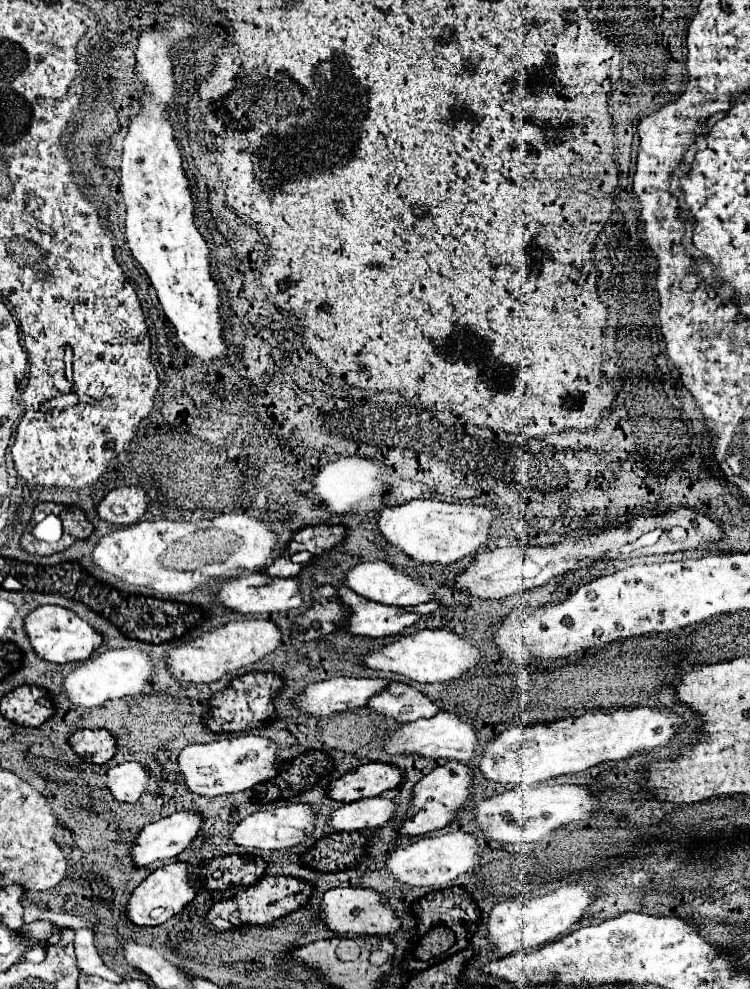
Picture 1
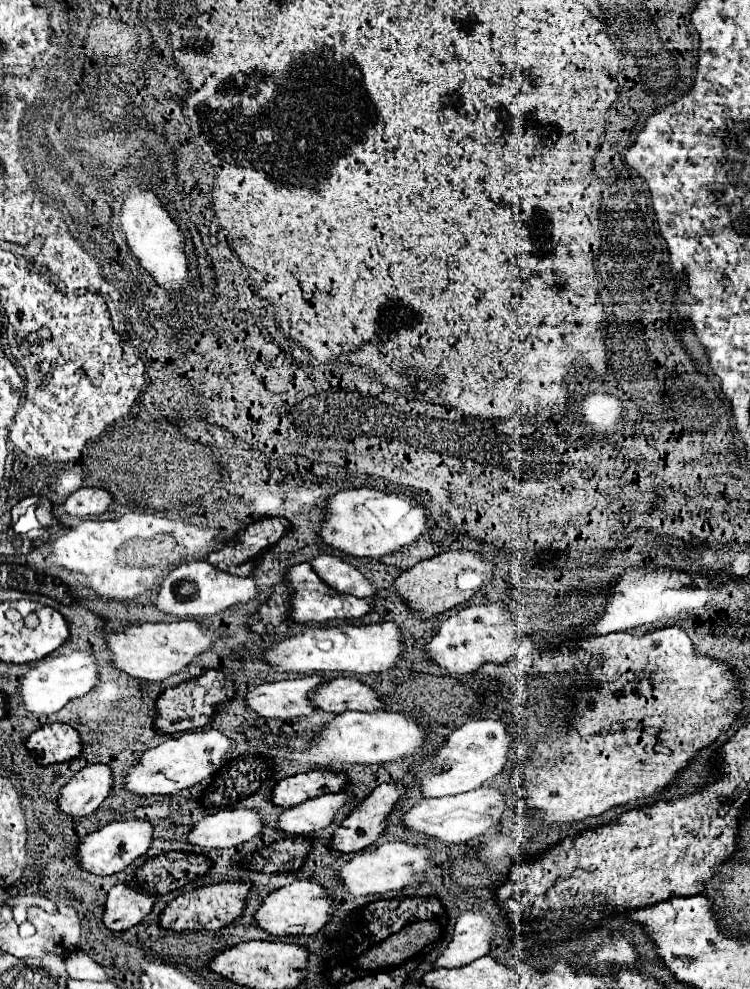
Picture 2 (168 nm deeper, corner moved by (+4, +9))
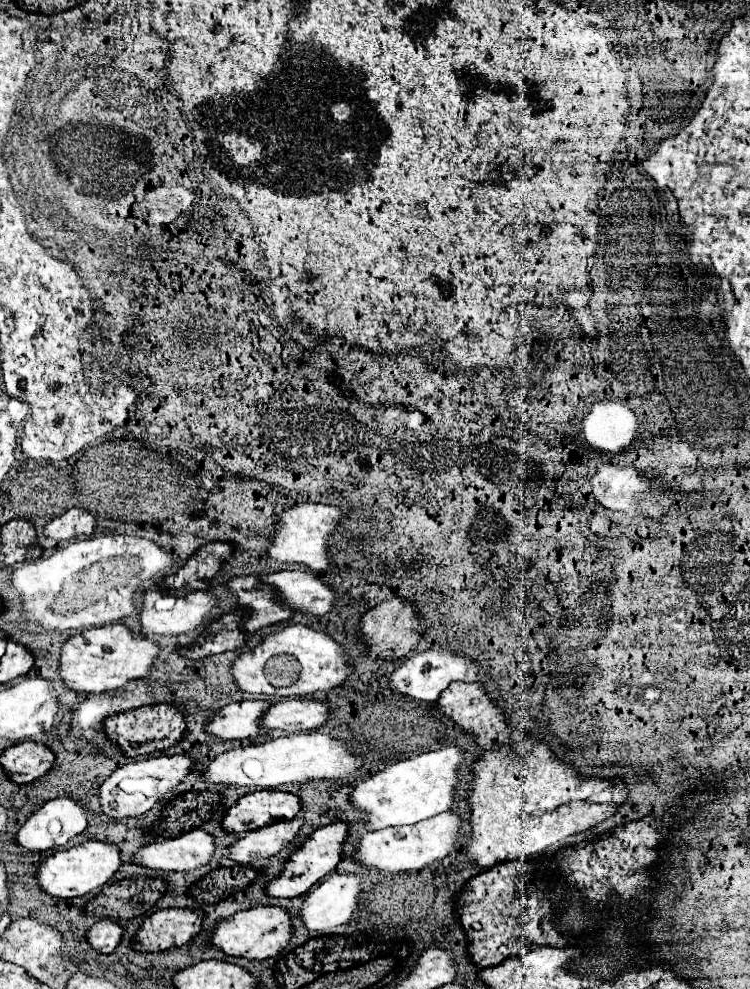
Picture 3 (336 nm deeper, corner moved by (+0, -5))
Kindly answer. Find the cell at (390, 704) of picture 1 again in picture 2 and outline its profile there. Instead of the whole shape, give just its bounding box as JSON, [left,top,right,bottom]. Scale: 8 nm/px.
[313,677,385,711]

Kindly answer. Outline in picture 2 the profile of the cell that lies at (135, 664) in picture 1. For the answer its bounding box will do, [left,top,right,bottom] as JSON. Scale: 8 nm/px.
[21,649,99,715]

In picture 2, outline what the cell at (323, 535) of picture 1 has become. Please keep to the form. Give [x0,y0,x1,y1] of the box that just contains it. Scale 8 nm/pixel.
[205,517,291,577]

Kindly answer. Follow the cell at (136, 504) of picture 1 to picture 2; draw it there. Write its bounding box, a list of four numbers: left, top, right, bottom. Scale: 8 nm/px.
[53,487,113,517]

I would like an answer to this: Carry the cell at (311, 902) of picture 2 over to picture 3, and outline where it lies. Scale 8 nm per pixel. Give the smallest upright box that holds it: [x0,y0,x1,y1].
[209,907,291,959]

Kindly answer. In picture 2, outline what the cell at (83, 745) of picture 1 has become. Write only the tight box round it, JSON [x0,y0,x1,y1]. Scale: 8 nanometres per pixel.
[27,723,83,765]

